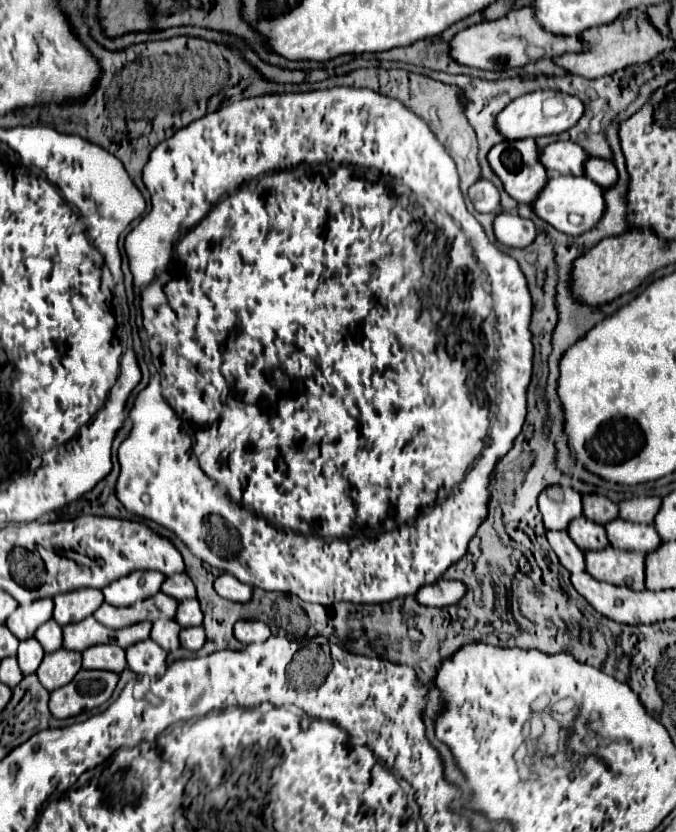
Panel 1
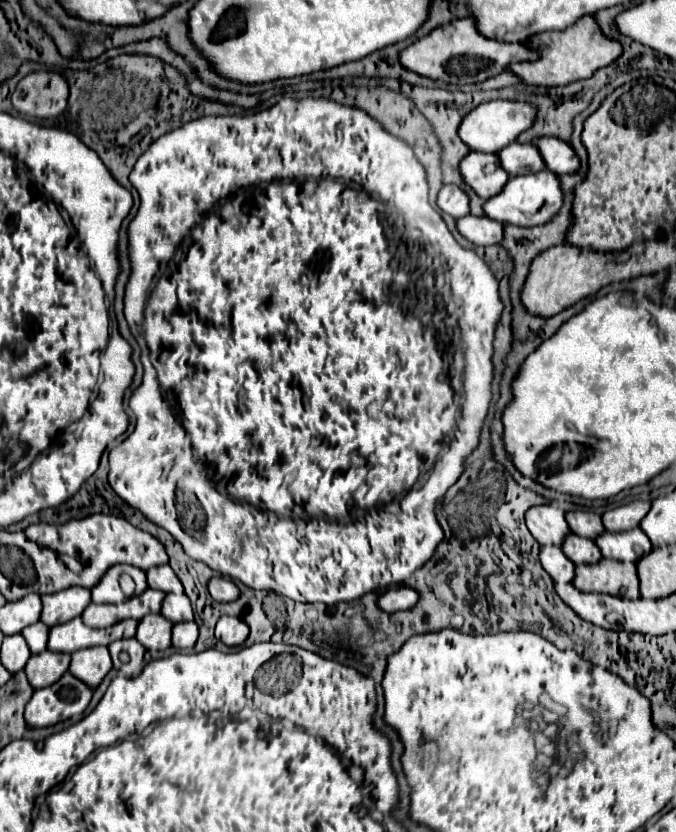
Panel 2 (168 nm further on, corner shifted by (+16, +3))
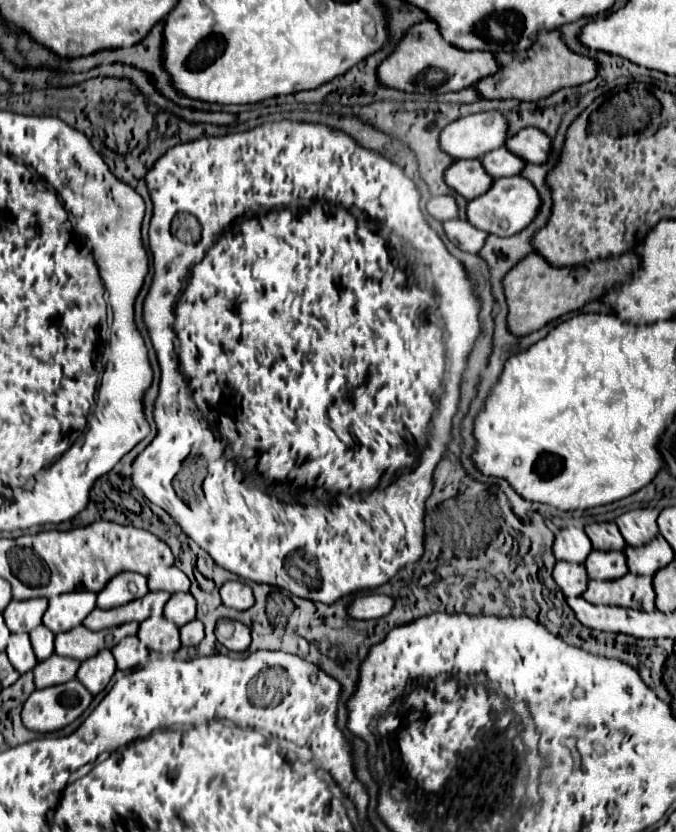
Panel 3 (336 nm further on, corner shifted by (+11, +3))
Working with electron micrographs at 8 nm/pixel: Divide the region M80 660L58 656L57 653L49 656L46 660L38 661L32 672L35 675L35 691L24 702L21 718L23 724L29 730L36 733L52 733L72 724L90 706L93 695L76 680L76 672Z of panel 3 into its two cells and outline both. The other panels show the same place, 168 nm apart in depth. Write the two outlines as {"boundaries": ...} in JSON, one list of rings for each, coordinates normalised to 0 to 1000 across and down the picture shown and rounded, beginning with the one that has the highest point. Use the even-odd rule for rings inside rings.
{"boundaries":[[[[84,785],[72,788],[68,793],[56,794],[47,805],[52,811],[53,828],[67,828],[112,816],[117,799],[118,793],[86,788]]],[[[112,816],[67,828],[52,828],[36,844],[31,857],[34,870],[53,881],[87,879],[117,863],[133,849],[138,838],[135,832]]]]}

